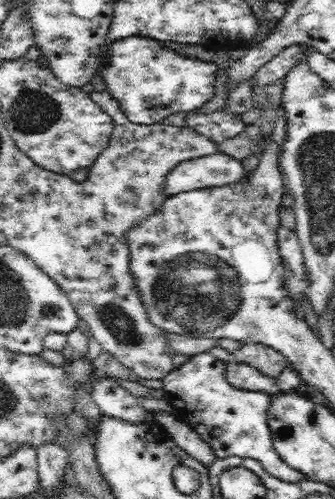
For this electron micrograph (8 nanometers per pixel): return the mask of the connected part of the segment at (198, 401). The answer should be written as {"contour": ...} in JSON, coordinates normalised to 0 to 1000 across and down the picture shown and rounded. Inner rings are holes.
{"contour":[[[624,705],[594,707],[499,747],[481,760],[484,782],[519,824],[570,850],[654,920],[690,914],[755,918],[779,926],[794,948],[836,964],[893,968],[916,960],[899,946],[863,938],[815,896],[809,862],[797,854],[797,824],[818,790],[704,780],[678,764],[672,741],[672,725]]]}

